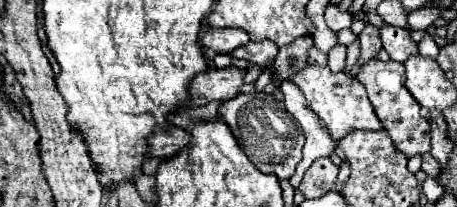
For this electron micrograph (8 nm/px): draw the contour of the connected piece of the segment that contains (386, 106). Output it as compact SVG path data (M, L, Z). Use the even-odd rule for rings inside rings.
M370 59L360 67L360 73L356 79L366 87L368 99L374 107L374 113L378 121L382 123L382 129L390 135L396 149L406 155L408 159L414 155L424 155L430 151L430 125L420 115L420 105L410 97L408 89L404 87L404 65L396 61L376 61ZM372 73L376 79L372 79Z

